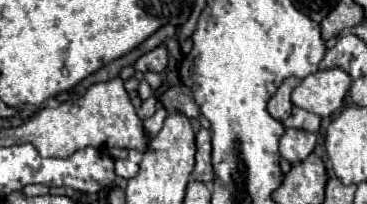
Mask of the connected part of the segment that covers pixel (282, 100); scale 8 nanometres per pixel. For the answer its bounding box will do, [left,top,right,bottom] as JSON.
[268,78,300,122]

